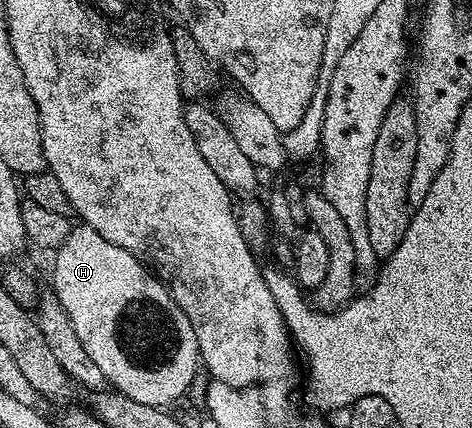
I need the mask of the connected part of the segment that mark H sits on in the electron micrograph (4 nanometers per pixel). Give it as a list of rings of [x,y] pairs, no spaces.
[[[76,224],[71,227],[69,235],[60,247],[54,251],[56,259],[52,262],[52,286],[51,293],[56,295],[56,299],[66,308],[66,316],[70,316],[70,324],[74,324],[74,332],[78,332],[78,340],[82,340],[82,348],[102,368],[102,376],[106,376],[109,387],[112,390],[124,394],[130,400],[138,400],[138,404],[147,406],[159,406],[161,408],[171,407],[171,402],[176,402],[192,386],[192,381],[196,378],[196,369],[201,369],[200,353],[198,352],[198,336],[194,336],[194,327],[190,325],[190,320],[182,308],[170,296],[170,292],[164,286],[164,283],[152,273],[148,267],[141,264],[126,248],[118,248],[118,244],[110,244],[110,240],[105,240],[103,236],[98,236],[94,228],[83,224]]]

